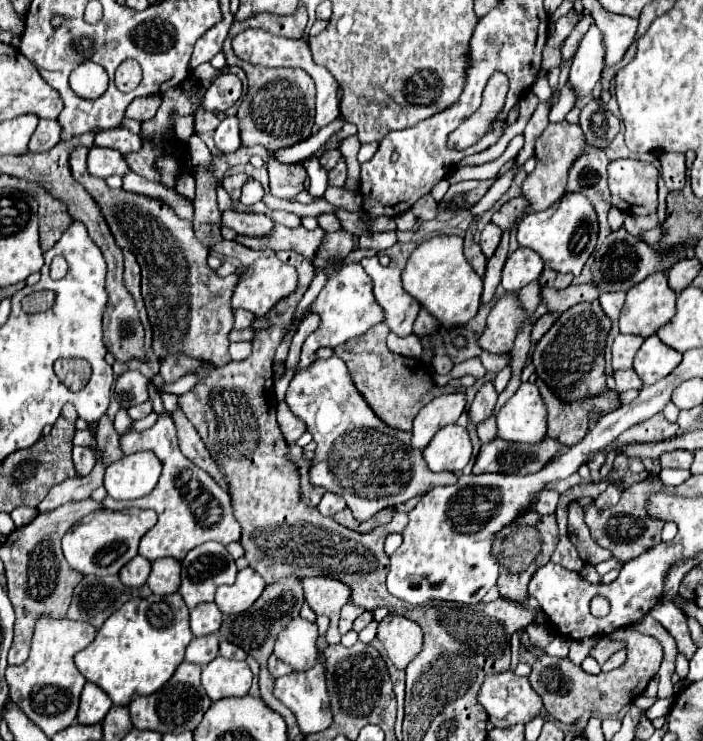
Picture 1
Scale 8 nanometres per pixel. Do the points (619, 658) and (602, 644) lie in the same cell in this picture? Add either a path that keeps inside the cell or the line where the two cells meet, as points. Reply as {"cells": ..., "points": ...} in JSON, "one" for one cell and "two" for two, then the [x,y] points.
{"cells":"two","points":[[601,666],[613,653],[623,648]]}

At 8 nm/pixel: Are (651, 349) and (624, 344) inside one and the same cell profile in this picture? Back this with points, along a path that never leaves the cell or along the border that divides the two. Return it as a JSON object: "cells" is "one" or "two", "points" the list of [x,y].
{"cells":"two","points":[[632,369],[635,355],[637,354],[637,351],[639,351],[639,349],[641,348],[641,345],[643,345],[644,338]]}

